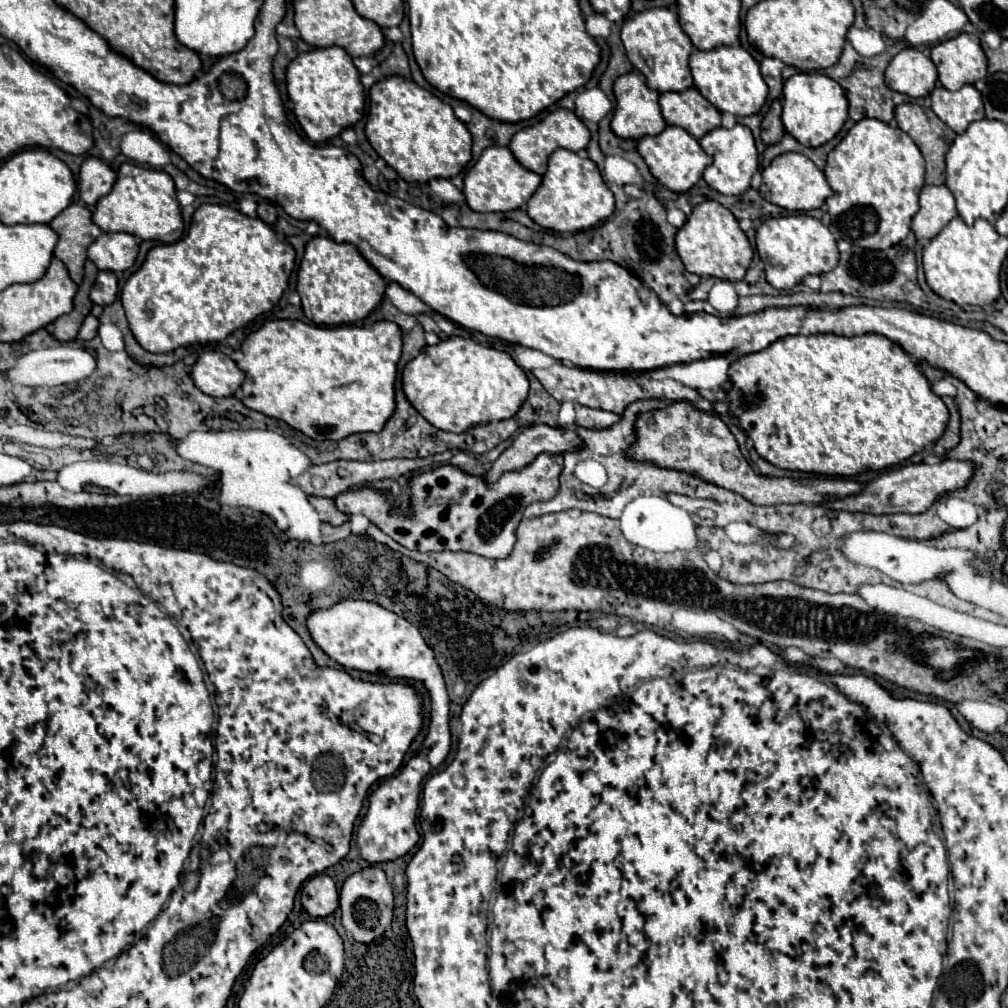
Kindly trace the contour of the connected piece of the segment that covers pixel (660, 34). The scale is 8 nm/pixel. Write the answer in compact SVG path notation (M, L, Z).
M649 9L639 11L633 17L629 17L621 27L621 41L625 45L627 57L633 63L635 69L639 69L647 85L659 93L665 91L685 91L693 85L693 77L689 71L689 55L693 51L693 45L689 37L683 33L677 21L677 11L674 9Z

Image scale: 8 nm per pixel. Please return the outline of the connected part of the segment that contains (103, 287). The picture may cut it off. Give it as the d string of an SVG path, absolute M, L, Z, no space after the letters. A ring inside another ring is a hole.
M99 271L97 281L95 281L89 297L91 297L93 303L105 307L105 305L109 305L109 303L113 303L117 299L117 291L119 291L119 285L117 285L115 273Z

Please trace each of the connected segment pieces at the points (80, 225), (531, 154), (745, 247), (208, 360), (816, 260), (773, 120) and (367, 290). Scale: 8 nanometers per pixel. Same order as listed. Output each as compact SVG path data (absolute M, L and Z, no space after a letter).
M71 203L49 225L59 237L55 257L65 263L71 279L79 285L83 277L83 263L87 259L87 247L101 235L101 229L91 221L91 211L77 203Z
M555 109L551 111L543 121L531 125L531 127L525 127L521 131L517 131L513 137L511 137L511 143L509 143L509 149L513 151L515 159L529 171L533 173L539 173L543 175L547 171L547 159L549 155L563 147L563 149L569 149L569 151L579 151L579 149L585 149L587 143L589 143L589 129L583 125L583 121L569 109Z
M703 201L693 207L685 225L677 231L675 247L685 269L699 277L739 281L745 277L749 261L753 259L753 249L749 245L749 239L741 231L737 219L717 201Z
M205 351L191 367L191 379L205 395L229 397L243 383L245 375L225 353Z
M789 215L789 217L771 217L761 223L755 239L761 261L765 263L767 283L775 289L791 289L805 275L821 275L835 267L839 261L839 251L833 233L811 215Z
M775 99L775 101L771 101L769 111L761 123L761 139L767 145L773 145L773 143L779 143L783 135L785 135L785 129L781 123L781 101Z
M313 237L297 269L303 313L317 325L349 325L365 319L381 303L385 287L383 277L351 243L337 243L329 237Z

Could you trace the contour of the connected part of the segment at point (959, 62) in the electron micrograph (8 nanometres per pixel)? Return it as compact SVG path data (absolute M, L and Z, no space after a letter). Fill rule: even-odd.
M959 33L931 49L931 61L939 71L939 81L945 89L957 91L967 83L975 83L987 75L987 57L979 37Z

